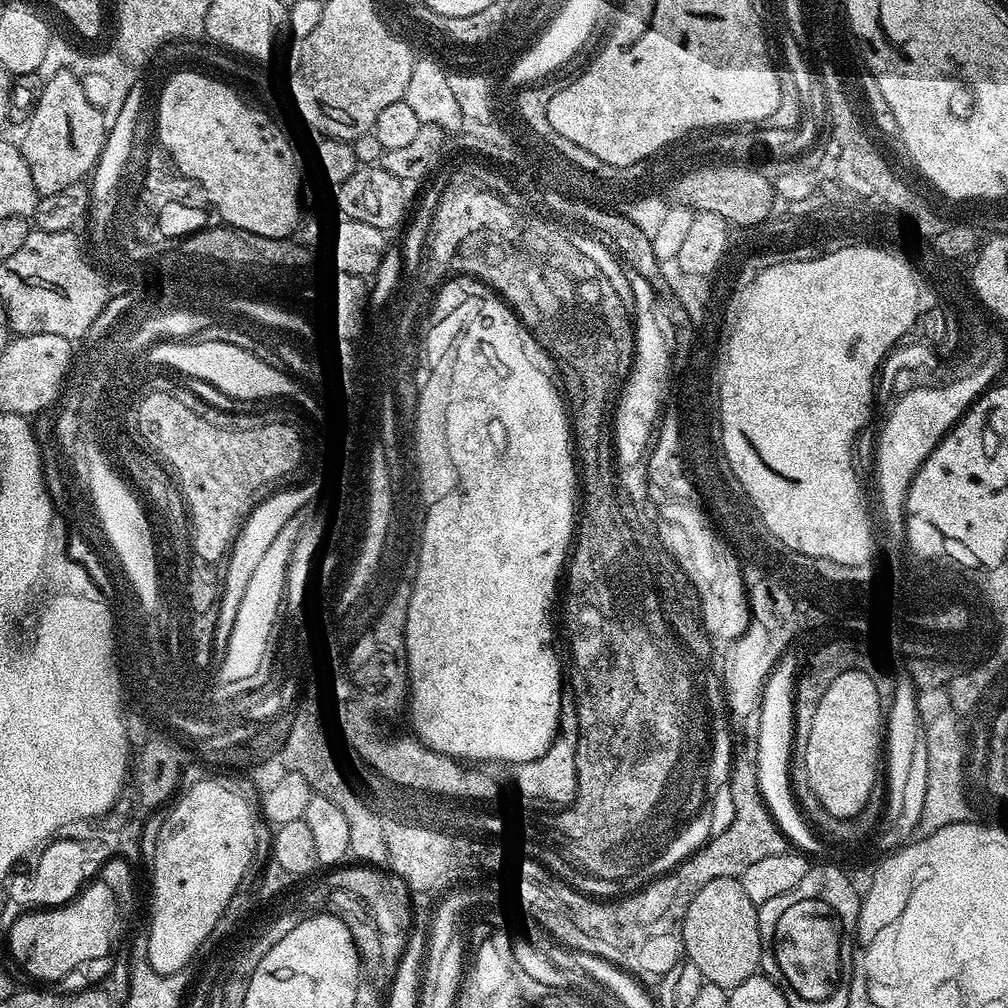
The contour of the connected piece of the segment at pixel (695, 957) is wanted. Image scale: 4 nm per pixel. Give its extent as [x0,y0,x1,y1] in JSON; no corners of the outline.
[684,878,762,990]

